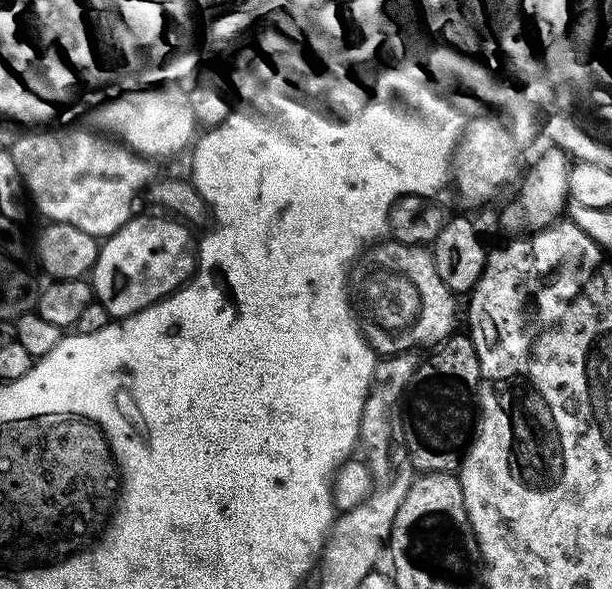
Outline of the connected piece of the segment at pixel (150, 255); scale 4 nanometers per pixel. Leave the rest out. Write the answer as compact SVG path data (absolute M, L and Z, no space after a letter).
M135 215L127 225L120 227L120 231L116 231L101 242L98 258L92 270L94 296L114 319L130 317L148 308L149 305L154 305L162 298L169 297L193 277L196 268L196 252L194 253L196 241L190 238L189 231L191 230L181 220L171 219L166 215L161 215L162 217L142 216Z

